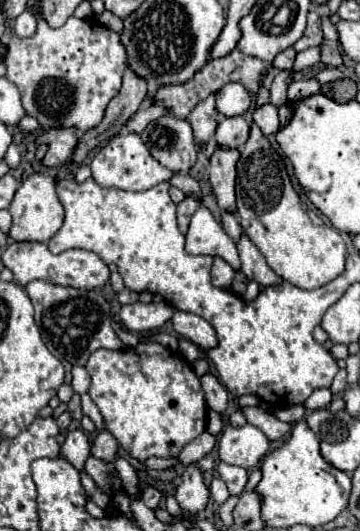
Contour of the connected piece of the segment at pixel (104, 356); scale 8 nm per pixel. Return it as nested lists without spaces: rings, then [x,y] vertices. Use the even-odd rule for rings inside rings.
[[[156,341],[120,351],[98,349],[90,355],[86,371],[92,379],[88,395],[100,409],[106,429],[134,459],[176,457],[186,443],[204,433],[208,407],[200,377],[176,351]]]

